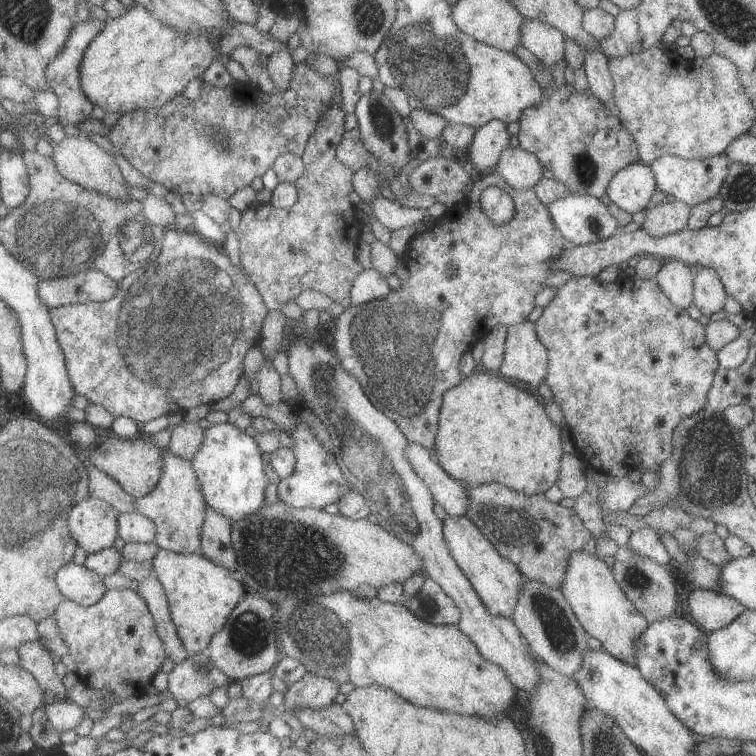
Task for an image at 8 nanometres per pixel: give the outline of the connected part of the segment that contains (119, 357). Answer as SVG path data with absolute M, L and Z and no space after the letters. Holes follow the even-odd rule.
M179 228L168 229L165 248L159 258L150 259L146 266L119 281L119 291L116 298L109 301L80 303L52 309L53 321L59 330L59 339L67 354L68 366L77 392L85 395L91 402L104 405L117 417L130 417L139 425L152 422L152 420L156 420L158 416L164 416L164 414L177 419L195 406L200 406L201 404L212 405L220 402L220 400L230 398L232 392L236 390L236 386L240 384L240 378L246 372L246 356L248 356L248 352L254 346L260 345L263 340L265 322L271 312L272 310L267 305L259 286L256 286L251 278L243 272L241 266L237 266L232 262L232 258L228 256L225 247L219 242L209 240L192 228L185 231ZM192 302L196 306L196 326L192 326Z

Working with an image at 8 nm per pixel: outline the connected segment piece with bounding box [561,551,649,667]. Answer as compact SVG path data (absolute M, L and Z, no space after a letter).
M576 551L570 557L561 591L589 636L600 640L603 649L620 662L636 667L635 642L648 628L649 622L636 610L635 604L628 600L620 588L613 568L597 555Z

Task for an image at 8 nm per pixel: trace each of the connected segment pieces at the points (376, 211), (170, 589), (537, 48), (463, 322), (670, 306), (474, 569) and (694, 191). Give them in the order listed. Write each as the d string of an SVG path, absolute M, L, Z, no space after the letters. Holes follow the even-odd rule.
M378 197L367 209L391 232L423 222L429 215L427 209L405 207L396 201L391 202L386 197Z
M162 549L153 560L156 575L164 583L179 628L180 636L191 653L208 651L216 636L227 628L231 614L246 597L246 586L228 567L214 562L203 553L184 554Z
M525 19L521 44L550 68L565 63L565 38L561 30L549 24L536 19Z
M489 171L485 177L474 182L464 200L456 204L454 208L448 209L443 216L435 221L434 226L412 237L409 248L416 248L419 258L418 260L407 258L404 261L403 264L408 268L410 277L407 280L402 280L400 290L391 290L384 299L376 299L375 301L358 305L357 307L353 306L336 318L337 326L334 333L334 349L339 353L343 367L348 370L349 373L355 374L360 379L367 396L384 414L388 415L388 418L398 423L403 433L407 435L408 440L412 443L425 446L434 452L435 438L439 427L439 412L443 403L444 393L462 382L464 377L462 377L460 370L458 370L458 368L460 368L460 357L464 352L472 350L475 344L484 338L481 332L481 324L486 322L486 318L490 318L495 314L499 316L500 324L505 327L528 321L528 315L535 307L534 300L536 300L536 294L546 288L546 280L548 280L550 276L554 276L558 271L553 269L552 264L559 260L567 246L568 244L563 234L556 228L555 222L552 220L549 208L538 198L538 195L532 188L519 191L518 189L512 188L498 173ZM488 187L501 188L513 198L516 210L514 216L508 222L497 225L485 215L481 207L480 198L484 189Z
M584 275L574 277L563 286L557 288L558 294L549 306L544 308L541 317L535 322L538 338L548 349L549 361L545 382L553 392L555 401L564 412L565 421L569 426L570 436L577 454L590 469L598 472L608 472L615 464L623 464L628 469L638 469L640 472L659 470L661 464L670 458L673 451L673 434L678 423L687 416L706 408L707 392L712 386L716 369L719 367L717 352L707 343L705 326L690 317L686 309L677 307L662 292L658 281L641 279L637 275L632 278L621 276L613 283L604 283L597 277Z
M468 516L446 518L443 521L443 535L454 560L472 583L488 612L504 618L512 618L521 588L525 583L521 570L494 548L494 545Z
M724 152L703 159L685 159L676 155L664 155L657 158L650 166L657 186L662 192L672 194L676 200L693 207L718 196L724 179L728 176L730 164L731 160Z

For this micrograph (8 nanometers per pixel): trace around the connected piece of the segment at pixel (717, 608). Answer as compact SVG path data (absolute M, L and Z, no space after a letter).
M700 587L690 594L690 610L696 624L707 633L728 626L745 610L745 606L724 593L714 593Z

